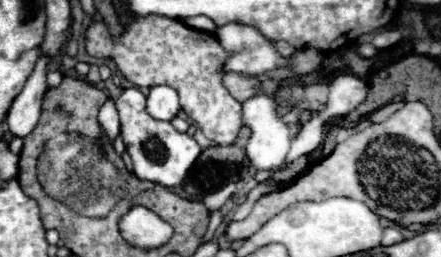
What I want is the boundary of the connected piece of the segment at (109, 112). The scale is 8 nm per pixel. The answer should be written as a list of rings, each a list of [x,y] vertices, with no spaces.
[[[106,100],[106,104],[100,108],[98,122],[100,122],[100,126],[102,126],[108,142],[114,144],[114,140],[116,140],[118,134],[120,134],[120,124],[118,124],[118,112],[116,112],[112,100]]]

